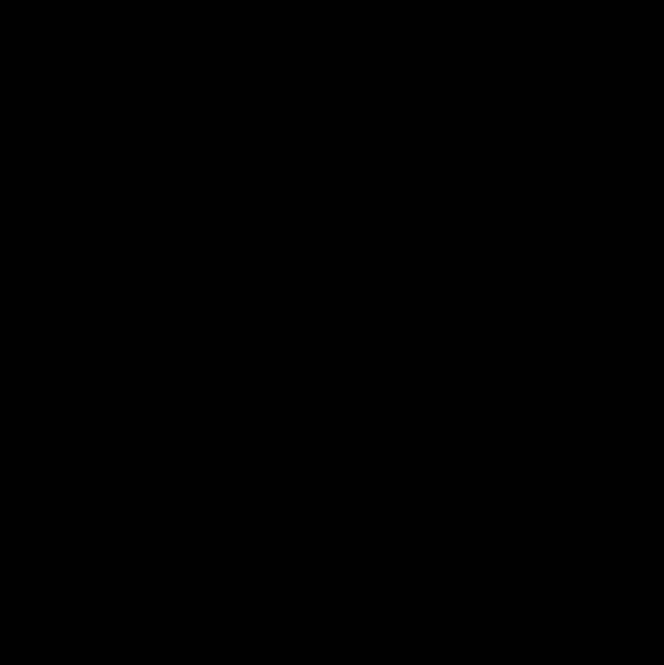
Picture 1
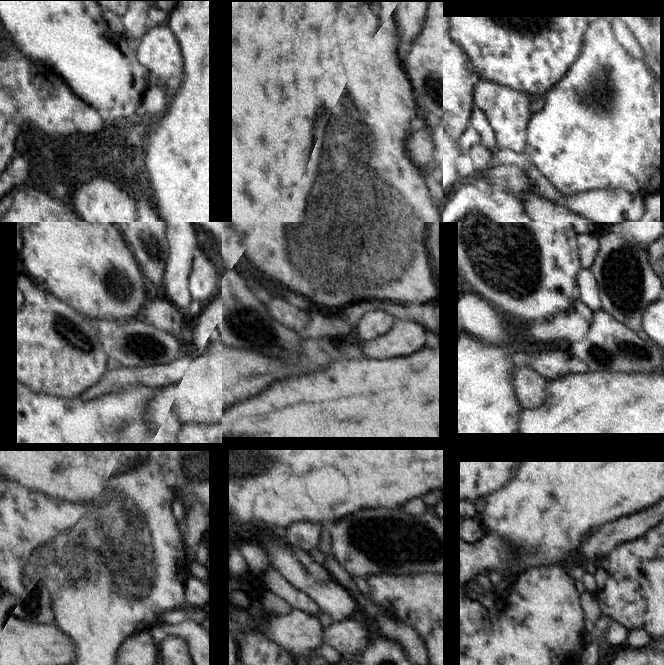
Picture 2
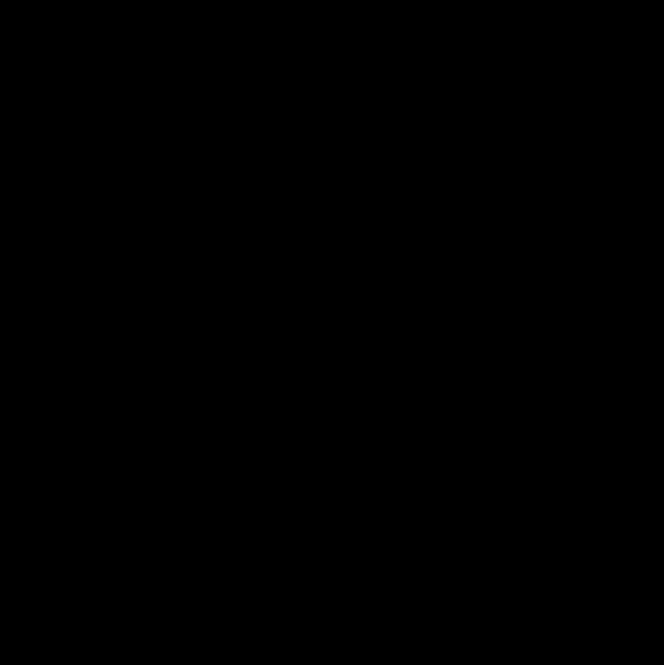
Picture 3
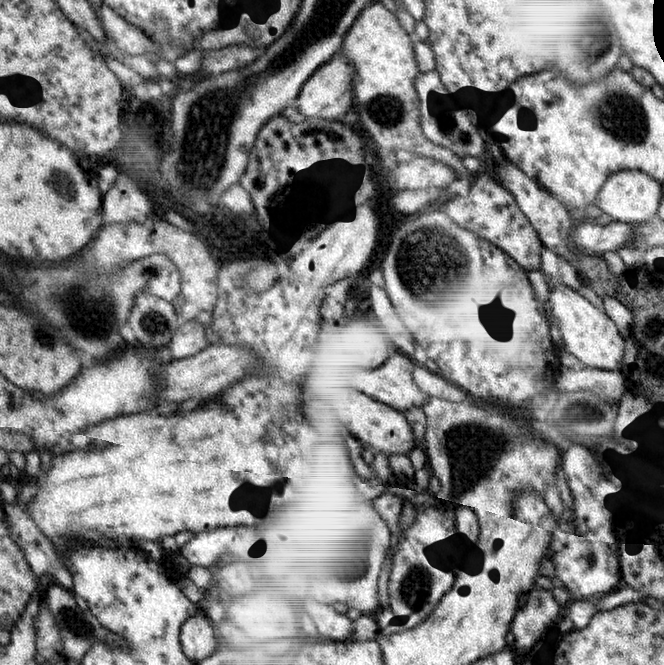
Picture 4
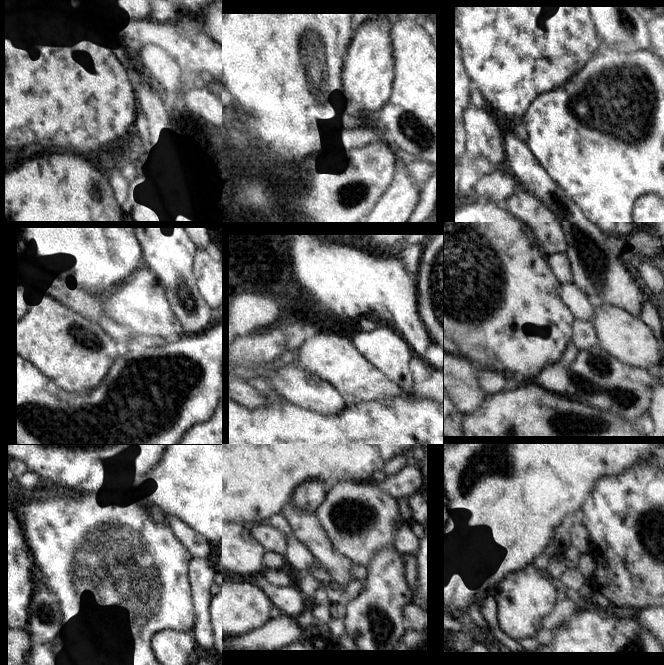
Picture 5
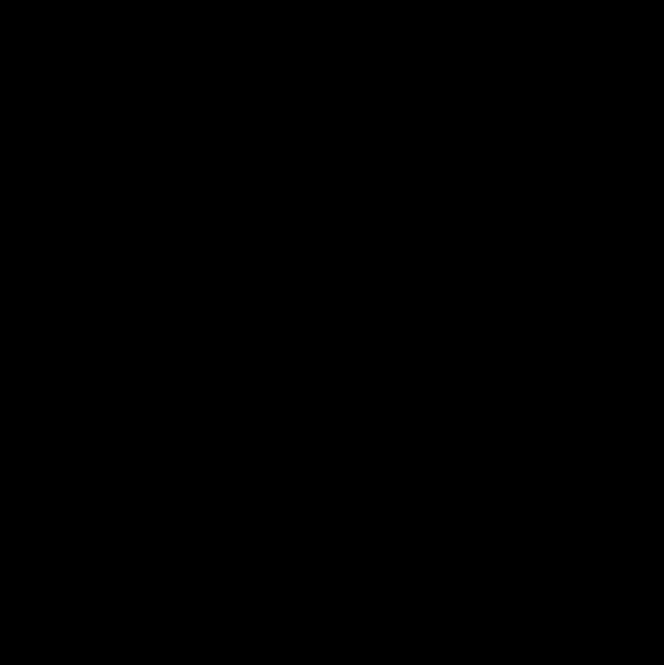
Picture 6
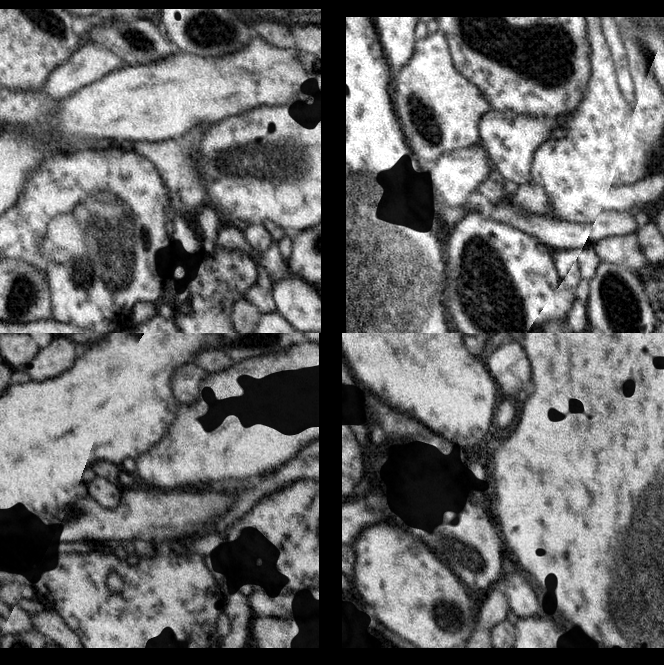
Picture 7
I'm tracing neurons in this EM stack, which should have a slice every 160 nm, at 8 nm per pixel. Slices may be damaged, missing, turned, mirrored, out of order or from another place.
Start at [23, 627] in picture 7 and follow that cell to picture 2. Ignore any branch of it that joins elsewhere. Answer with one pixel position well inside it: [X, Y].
[349, 637]

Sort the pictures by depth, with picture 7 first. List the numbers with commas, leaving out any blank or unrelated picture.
7, 2, 5, 4

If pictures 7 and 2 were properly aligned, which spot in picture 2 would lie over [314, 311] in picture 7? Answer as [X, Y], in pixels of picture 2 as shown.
[349, 609]

